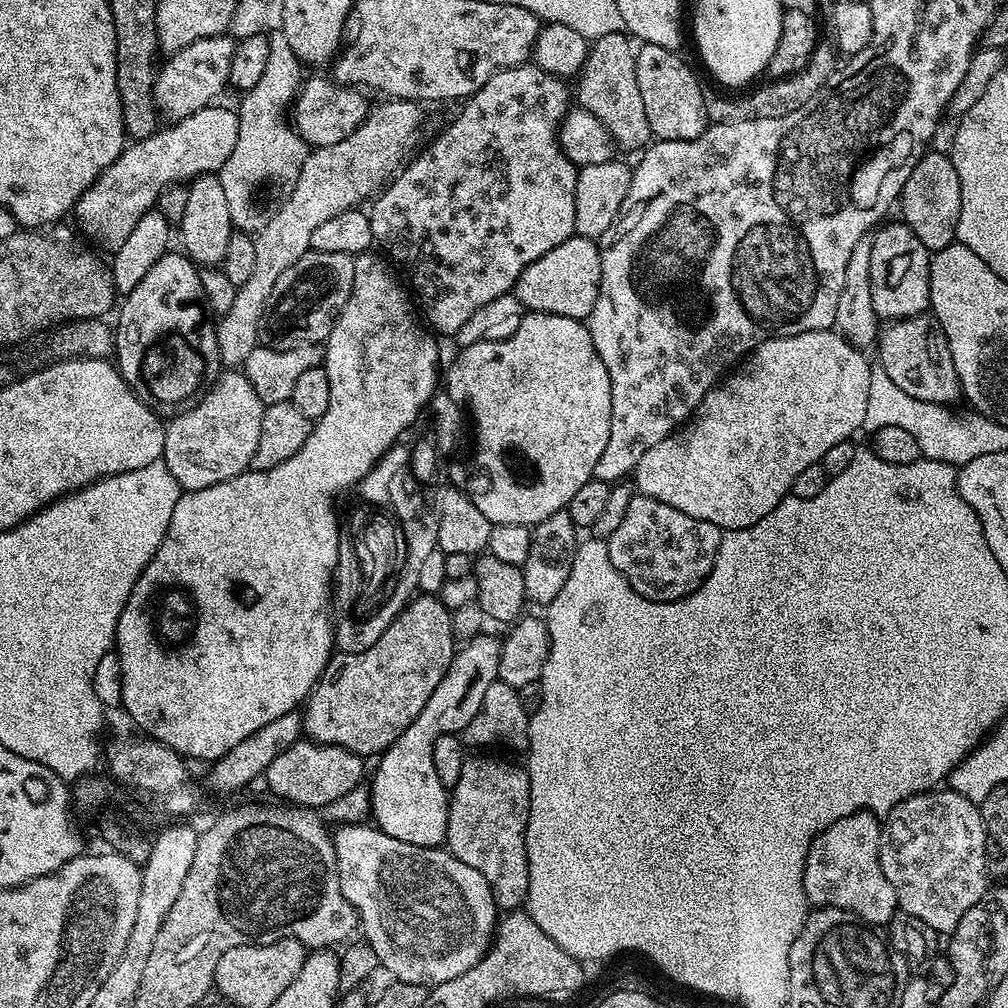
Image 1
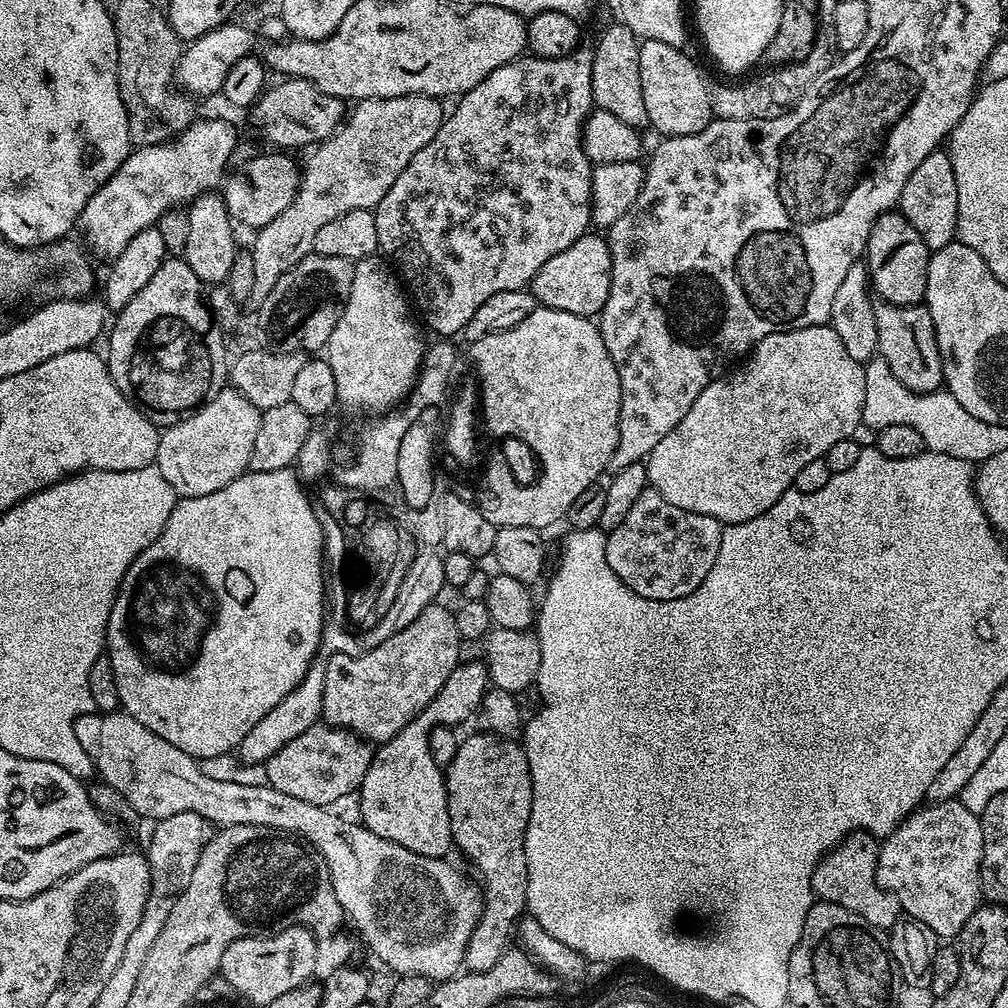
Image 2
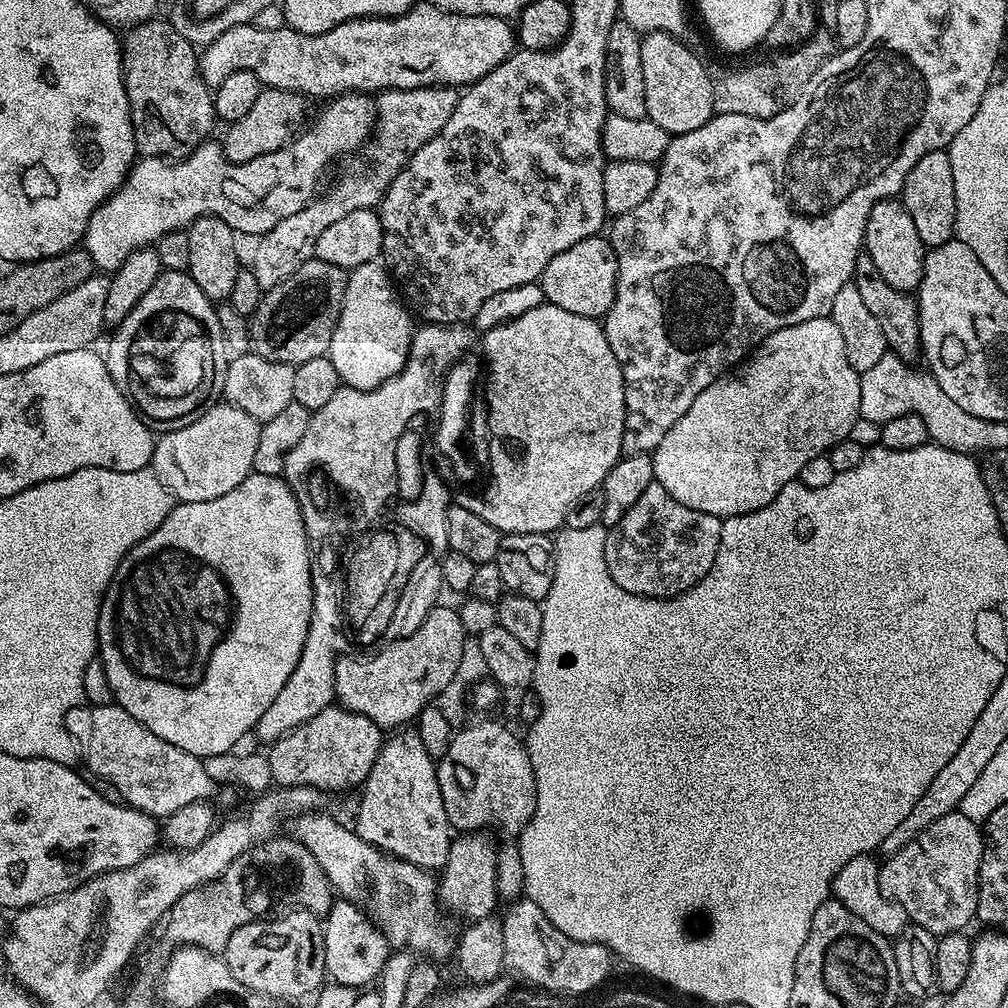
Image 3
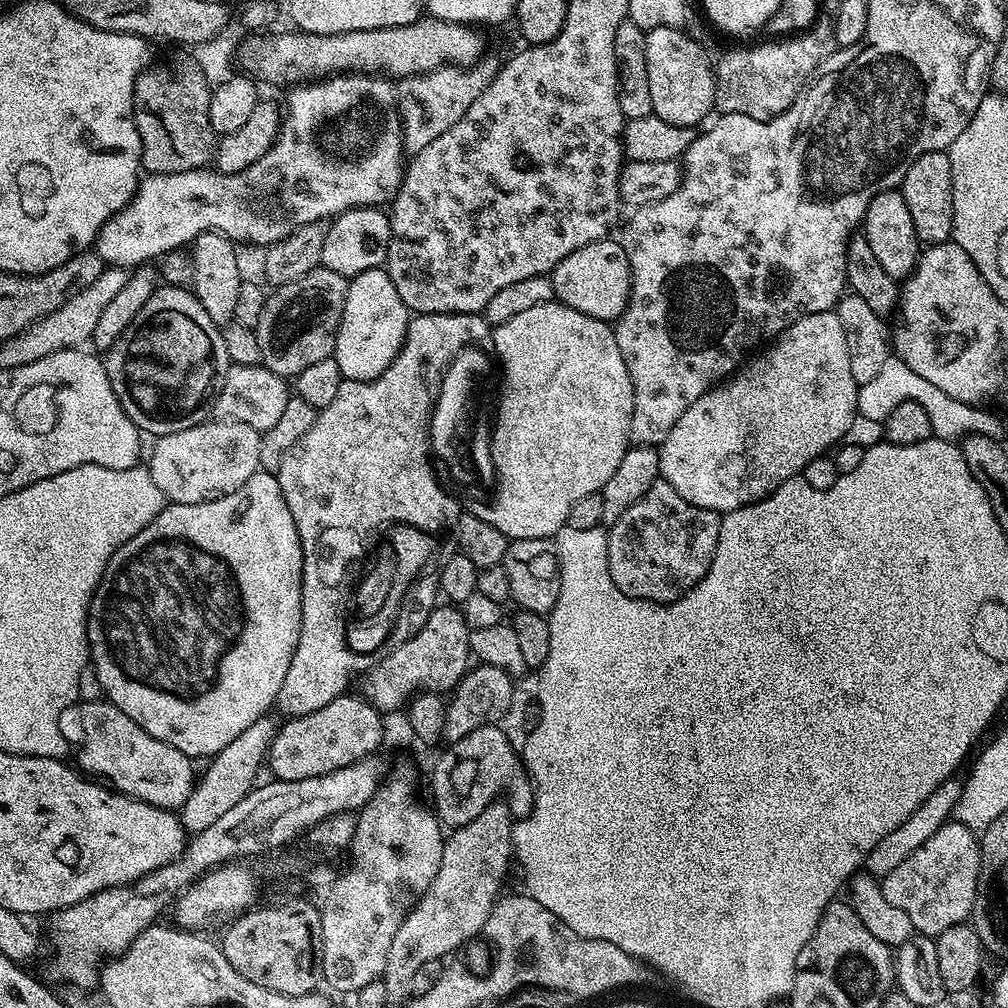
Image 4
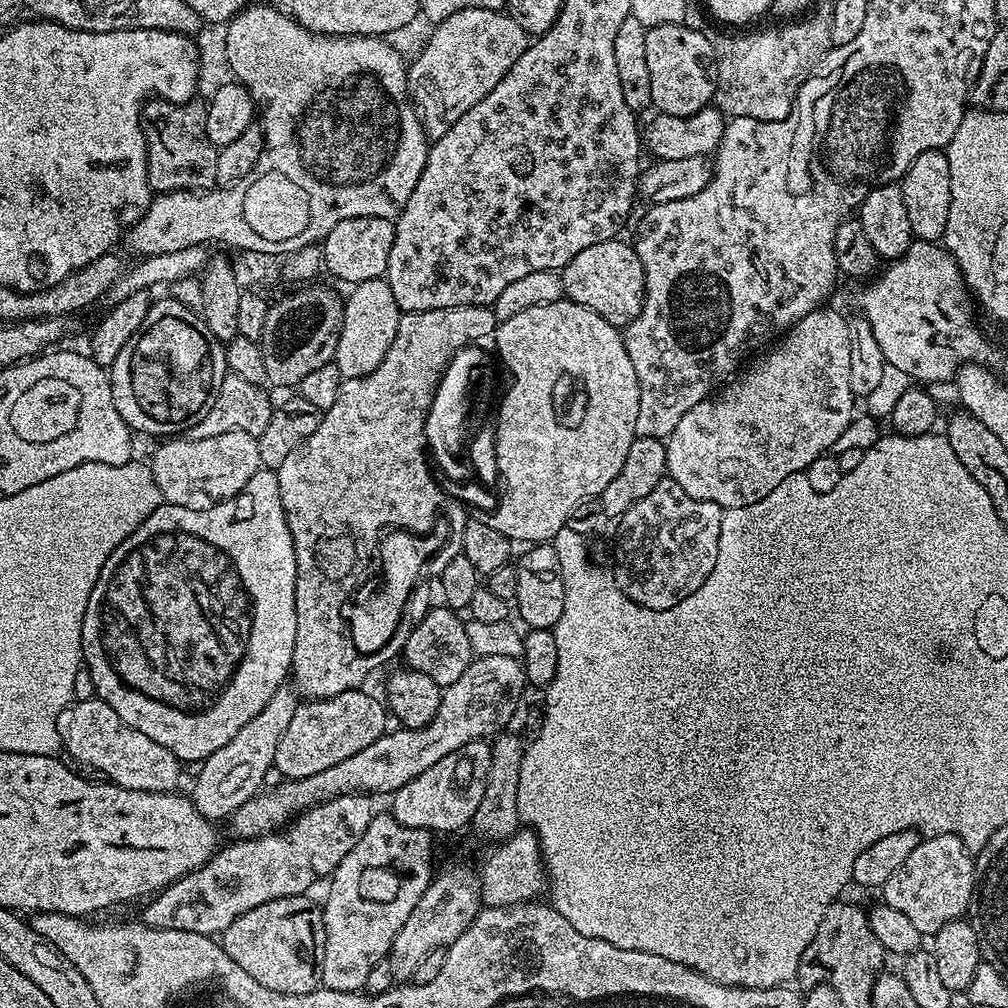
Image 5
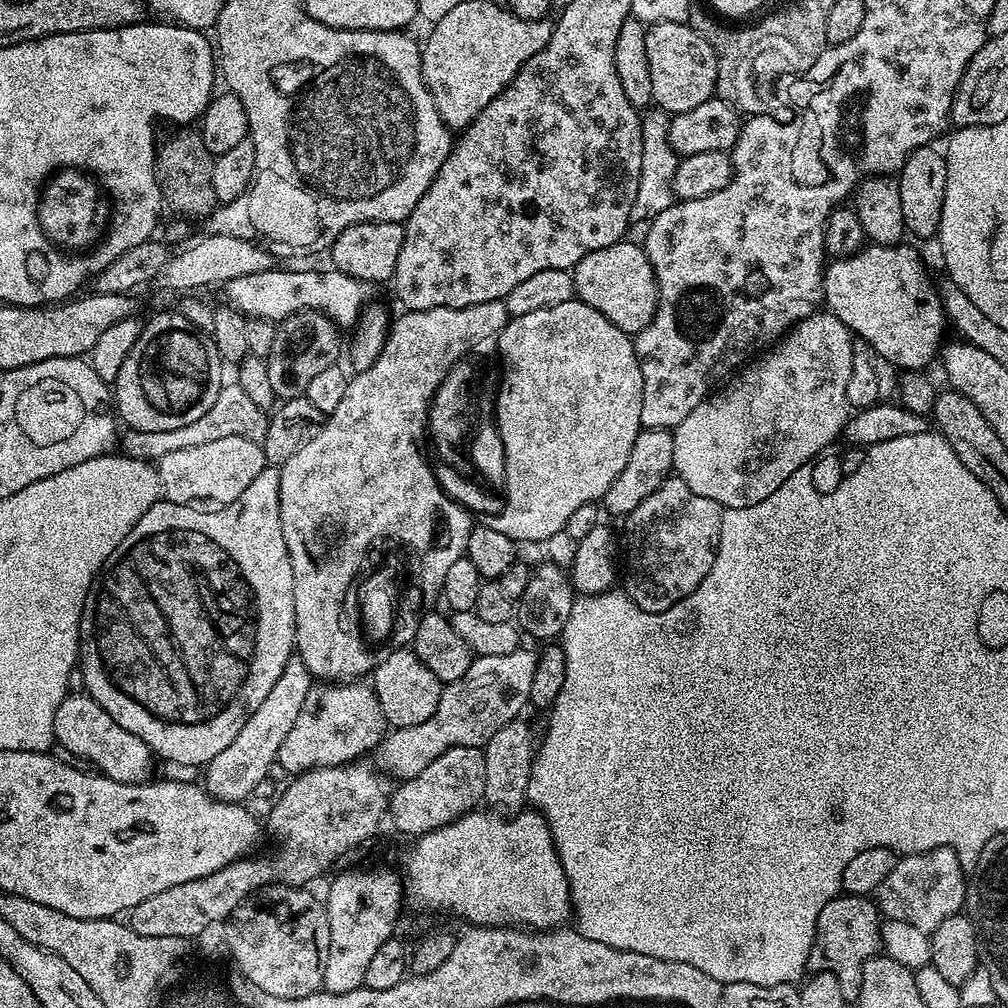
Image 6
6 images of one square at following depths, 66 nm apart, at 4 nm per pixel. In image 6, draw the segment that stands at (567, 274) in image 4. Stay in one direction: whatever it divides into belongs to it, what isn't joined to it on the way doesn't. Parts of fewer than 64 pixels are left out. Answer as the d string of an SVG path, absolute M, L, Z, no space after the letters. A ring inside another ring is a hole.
M628 243L606 246L606 250L594 250L594 254L586 254L586 258L582 258L582 262L575 264L570 271L576 291L575 299L598 310L598 314L614 322L618 330L635 334L642 331L654 318L658 286L643 247L639 243Z

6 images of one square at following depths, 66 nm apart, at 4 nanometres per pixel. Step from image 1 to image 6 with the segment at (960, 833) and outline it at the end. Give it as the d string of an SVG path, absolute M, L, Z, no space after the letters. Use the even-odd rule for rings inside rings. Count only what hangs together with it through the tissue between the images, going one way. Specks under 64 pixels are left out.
M935 848L901 855L894 870L890 870L882 886L878 886L874 900L887 919L910 922L910 926L918 926L918 930L931 934L942 922L965 907L969 892L966 869L958 862L955 850Z

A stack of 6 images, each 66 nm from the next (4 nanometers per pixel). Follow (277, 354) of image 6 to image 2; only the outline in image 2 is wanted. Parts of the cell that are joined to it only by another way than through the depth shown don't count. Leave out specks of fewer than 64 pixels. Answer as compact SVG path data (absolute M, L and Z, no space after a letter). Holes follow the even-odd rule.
M309 254L301 258L294 267L278 282L274 282L274 290L266 294L266 298L259 301L256 312L256 328L260 331L259 342L265 349L271 352L302 352L316 354L319 350L327 349L330 334L334 334L334 326L338 326L338 318L342 318L342 310L350 298L350 286L354 286L353 261L346 258L330 258L329 256L317 256Z

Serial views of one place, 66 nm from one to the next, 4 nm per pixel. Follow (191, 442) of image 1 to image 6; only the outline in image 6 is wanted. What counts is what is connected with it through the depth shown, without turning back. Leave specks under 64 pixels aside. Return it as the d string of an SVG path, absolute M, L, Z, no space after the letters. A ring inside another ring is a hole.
M244 437L215 439L202 446L189 446L186 449L174 450L158 461L160 490L163 499L171 504L195 505L196 500L213 500L216 506L234 502L262 474L266 467L264 449L257 441Z

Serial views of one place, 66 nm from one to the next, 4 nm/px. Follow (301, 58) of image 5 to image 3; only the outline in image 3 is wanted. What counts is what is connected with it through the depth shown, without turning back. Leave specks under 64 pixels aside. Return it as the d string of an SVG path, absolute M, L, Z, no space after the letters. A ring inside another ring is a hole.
M345 92L325 104L328 105L313 118L312 125L310 120L308 132L307 128L301 131L289 147L240 164L240 172L236 172L236 176L244 176L252 188L260 188L260 180L264 180L264 196L268 196L268 200L260 200L260 192L256 192L256 204L252 204L256 212L260 212L260 204L268 204L268 208L276 208L276 212L280 212L280 220L290 218L290 214L302 210L317 195L316 179L327 170L328 163L347 148L354 147L356 140L364 142L373 135L376 105L365 93ZM256 164L260 164L260 168L256 168ZM268 188L272 188L272 192L268 192Z

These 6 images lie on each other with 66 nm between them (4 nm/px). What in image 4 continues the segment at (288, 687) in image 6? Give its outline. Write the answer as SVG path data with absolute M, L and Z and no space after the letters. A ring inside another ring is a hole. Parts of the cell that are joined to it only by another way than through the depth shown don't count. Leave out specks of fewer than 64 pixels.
M271 715L258 718L258 722L254 722L254 726L246 726L246 730L242 730L242 734L238 734L238 738L234 738L226 750L207 761L208 769L205 770L204 777L201 780L199 777L190 798L186 798L183 808L178 812L185 833L195 834L207 830L217 818L226 814L226 810L232 809L237 802L242 802L242 798L246 798L246 794L252 791L258 780L256 775L260 772L260 764L262 768L268 748L276 736L278 724L272 719Z

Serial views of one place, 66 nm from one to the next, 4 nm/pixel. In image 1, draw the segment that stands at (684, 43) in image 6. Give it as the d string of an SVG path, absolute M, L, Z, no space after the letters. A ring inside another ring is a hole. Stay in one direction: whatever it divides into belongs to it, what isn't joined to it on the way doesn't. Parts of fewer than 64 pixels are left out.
M641 43L636 53L636 77L638 90L642 93L642 106L646 109L646 122L650 122L650 130L656 140L693 140L698 138L708 127L708 115L702 98L701 77L692 73L692 68L680 57L679 51Z

